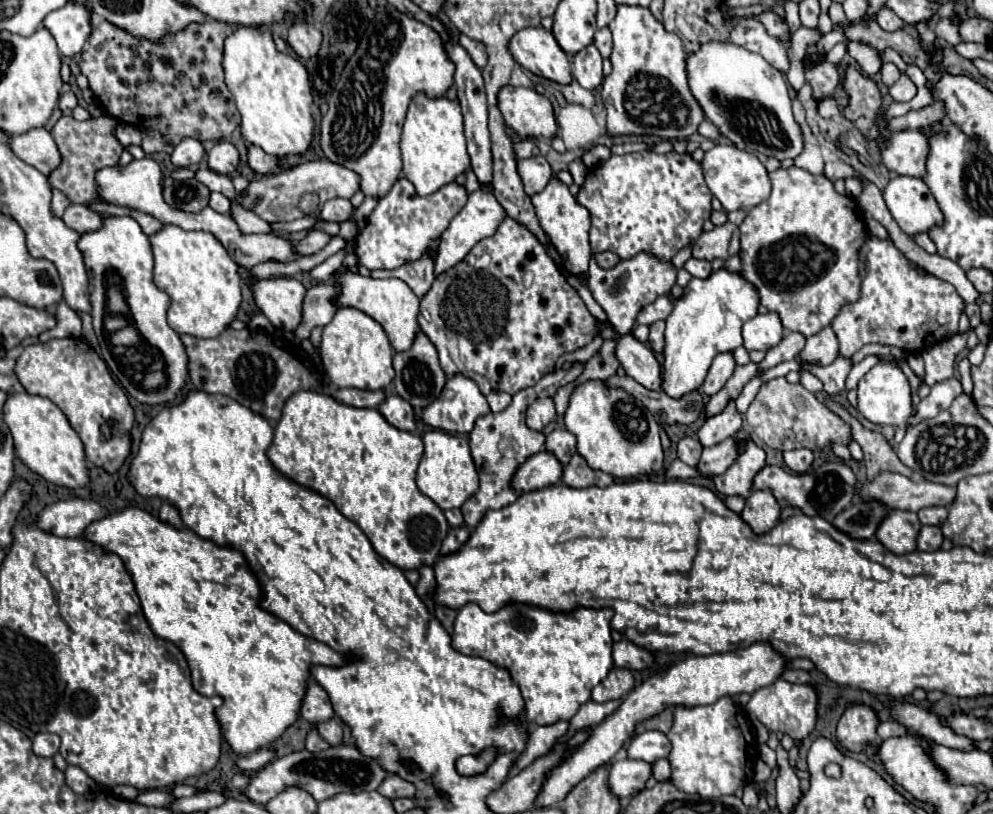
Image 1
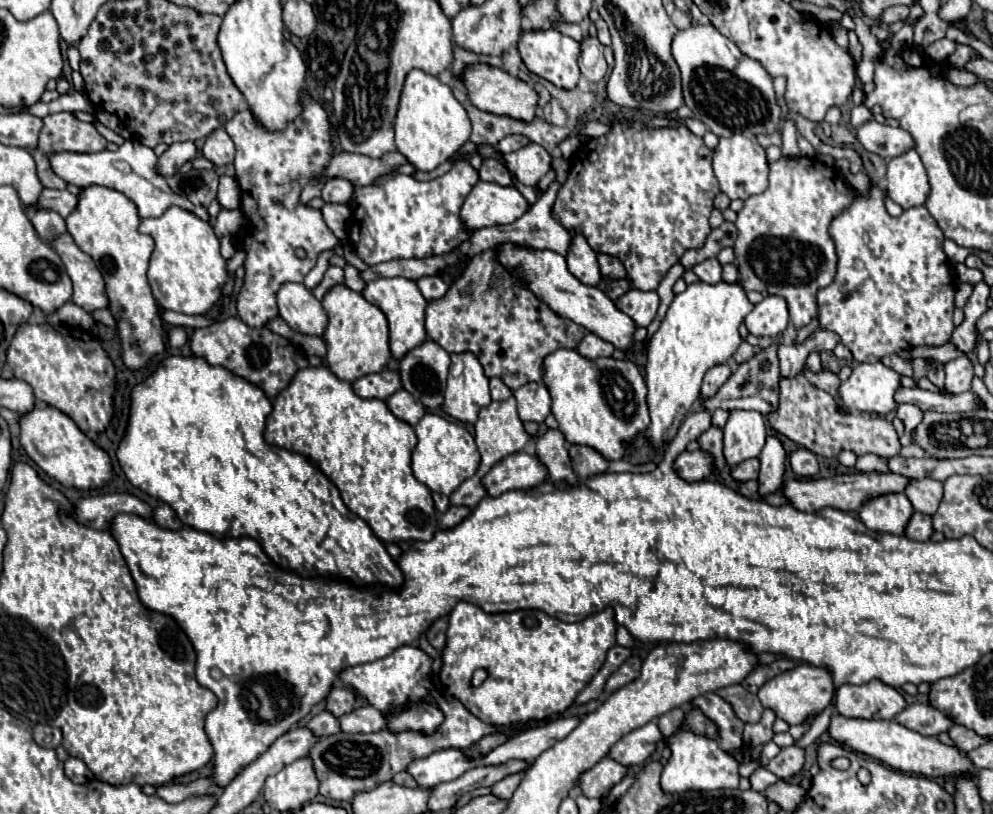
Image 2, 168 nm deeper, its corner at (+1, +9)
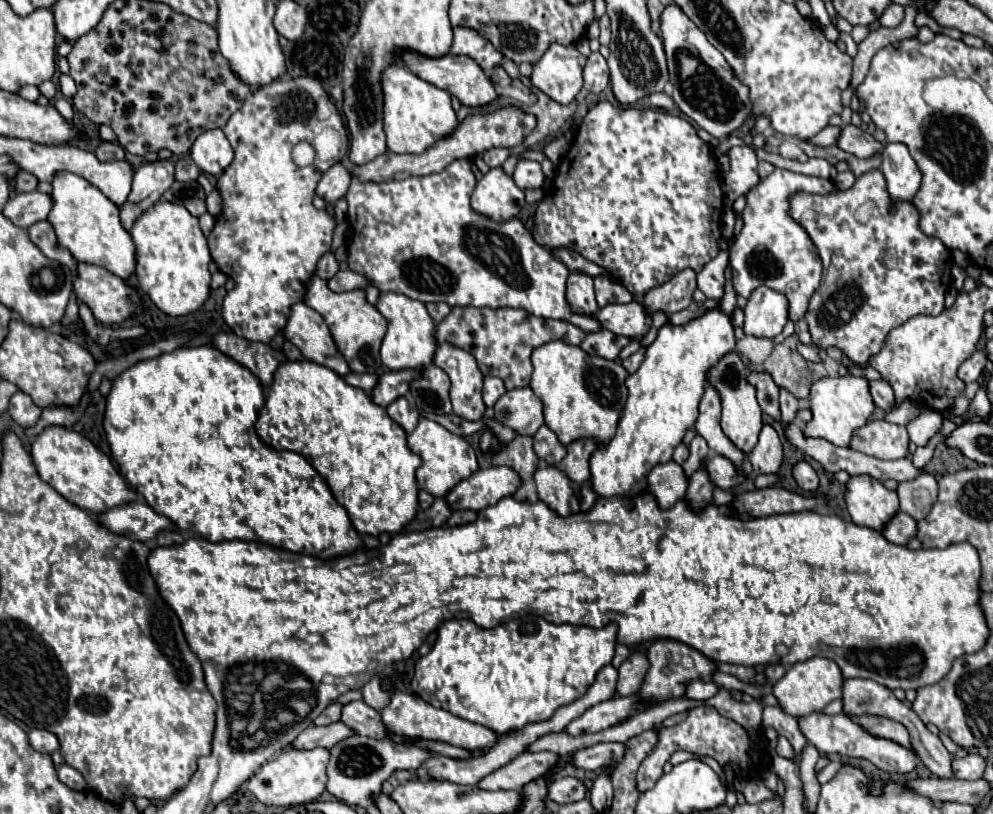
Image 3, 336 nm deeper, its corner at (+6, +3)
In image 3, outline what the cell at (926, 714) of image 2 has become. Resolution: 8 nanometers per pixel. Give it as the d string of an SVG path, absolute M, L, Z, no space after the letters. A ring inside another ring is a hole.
M847 714L855 724L863 726L863 730L867 730L871 736L877 738L887 738L891 742L897 742L899 746L909 748L909 732L903 724L893 722L889 718L881 718L881 716L871 716L871 714L861 714L861 716L853 716Z

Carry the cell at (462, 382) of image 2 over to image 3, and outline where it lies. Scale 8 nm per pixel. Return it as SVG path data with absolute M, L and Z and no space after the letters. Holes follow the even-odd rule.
M443 342L439 344L433 362L451 378L453 414L473 422L481 420L485 414L485 404L481 400L483 374L477 368L473 354Z

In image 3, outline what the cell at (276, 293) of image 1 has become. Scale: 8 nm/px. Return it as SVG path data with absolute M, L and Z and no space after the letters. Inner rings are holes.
M299 302L291 308L291 316L285 326L285 338L301 350L303 358L323 364L339 376L347 376L351 372L331 338L327 324L307 304Z

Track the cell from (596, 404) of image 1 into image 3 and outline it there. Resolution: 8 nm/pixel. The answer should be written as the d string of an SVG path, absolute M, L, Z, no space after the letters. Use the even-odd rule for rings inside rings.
M551 340L535 348L531 354L533 374L531 390L543 402L545 424L557 434L561 444L571 444L579 438L595 438L599 444L609 442L615 436L617 422L627 402L627 370L611 360L589 356L579 346L571 346L563 340Z

